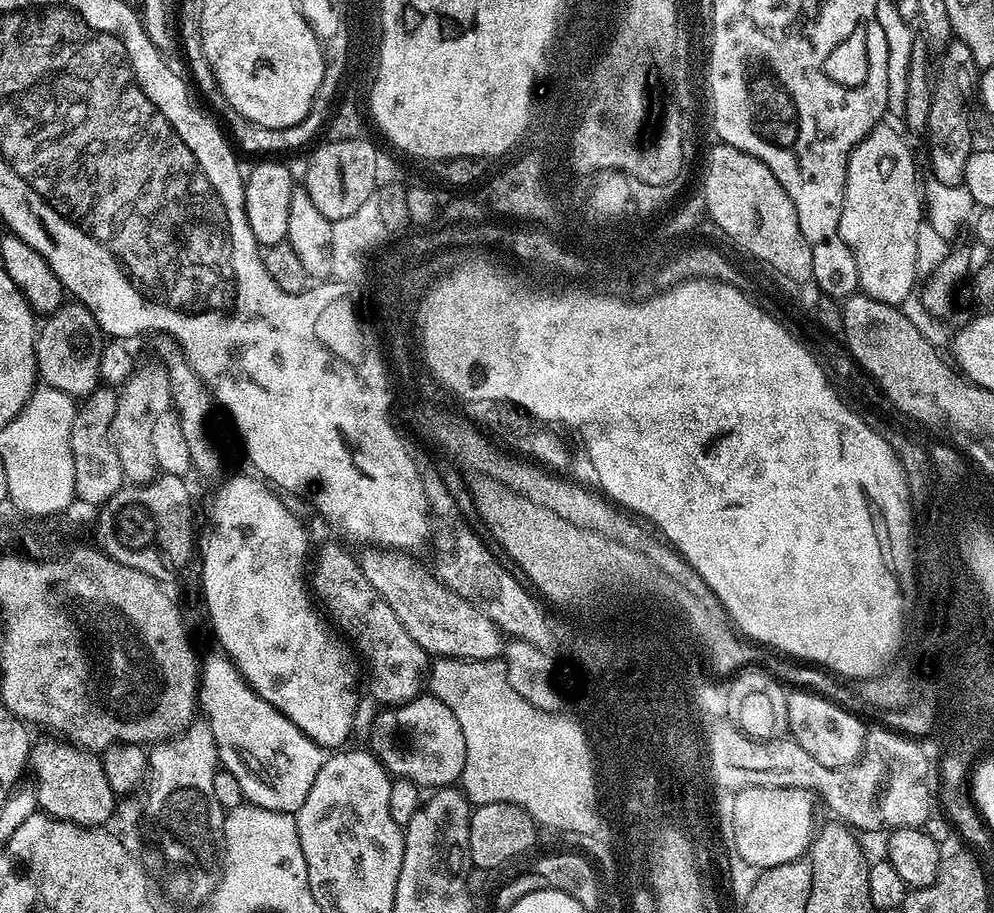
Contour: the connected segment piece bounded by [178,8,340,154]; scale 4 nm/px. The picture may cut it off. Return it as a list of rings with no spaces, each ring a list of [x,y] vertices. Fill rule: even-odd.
[[[178,8],[178,44],[181,49],[184,47],[184,56],[188,59],[189,70],[192,71],[193,81],[191,80],[191,83],[194,85],[194,88],[194,83],[196,83],[197,90],[204,95],[205,102],[213,108],[211,111],[218,117],[219,123],[230,133],[235,147],[241,153],[243,153],[242,151],[264,152],[260,154],[292,152],[295,148],[302,147],[303,144],[309,143],[308,145],[311,145],[313,143],[311,140],[314,138],[316,140],[321,135],[325,125],[320,118],[324,115],[324,108],[332,108],[328,105],[327,101],[328,97],[332,94],[337,76],[340,76],[340,64],[332,64],[332,68],[328,68],[324,87],[320,90],[319,96],[314,97],[316,99],[316,106],[313,108],[312,115],[309,116],[308,121],[304,121],[304,124],[300,124],[298,128],[287,128],[286,130],[282,128],[267,128],[266,126],[258,126],[254,122],[250,122],[245,116],[238,114],[238,110],[234,110],[234,106],[230,106],[230,102],[226,102],[226,98],[214,78],[214,70],[210,66],[210,62],[206,62],[206,54],[202,50],[202,34],[200,33],[200,27],[196,25],[196,8]]]

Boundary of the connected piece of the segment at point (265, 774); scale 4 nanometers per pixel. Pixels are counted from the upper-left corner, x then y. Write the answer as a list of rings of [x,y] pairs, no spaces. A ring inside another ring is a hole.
[[[223,654],[210,657],[205,664],[203,661],[198,676],[198,704],[202,712],[204,708],[210,730],[214,730],[223,771],[238,778],[245,801],[275,812],[297,812],[306,802],[318,770],[322,770],[325,749],[249,688],[240,671]]]

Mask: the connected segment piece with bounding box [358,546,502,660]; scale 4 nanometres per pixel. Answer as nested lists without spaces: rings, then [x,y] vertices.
[[[368,546],[365,552],[358,556],[358,563],[362,574],[366,574],[366,582],[386,598],[390,610],[398,614],[398,622],[406,626],[410,638],[422,646],[422,650],[436,658],[445,658],[448,655],[457,655],[469,660],[495,660],[502,652],[502,633],[495,622],[480,612],[480,609],[470,601],[454,593],[431,571],[428,572],[418,561],[404,550],[385,550],[380,546]]]

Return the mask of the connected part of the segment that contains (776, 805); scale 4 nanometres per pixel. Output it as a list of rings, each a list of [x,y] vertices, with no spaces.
[[[797,788],[744,792],[735,809],[736,835],[742,858],[763,864],[767,869],[803,857],[814,835],[812,803],[812,793]]]

